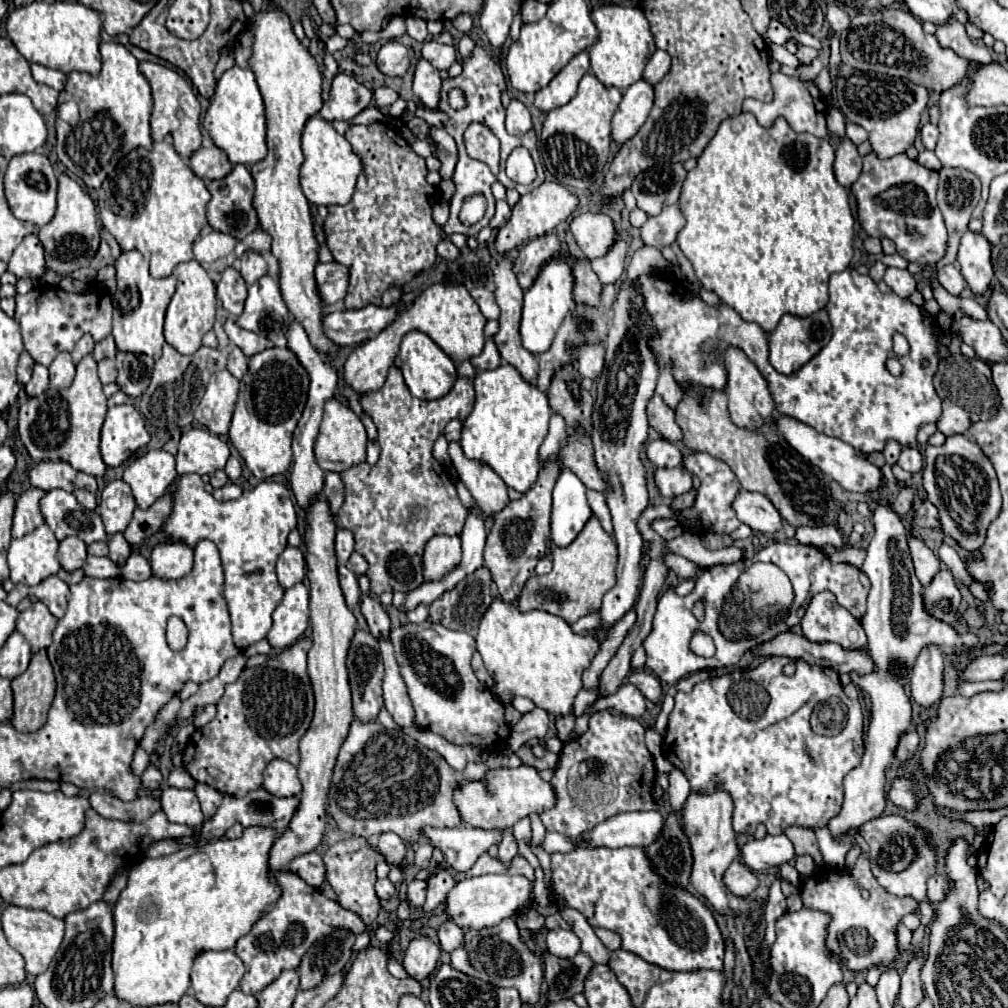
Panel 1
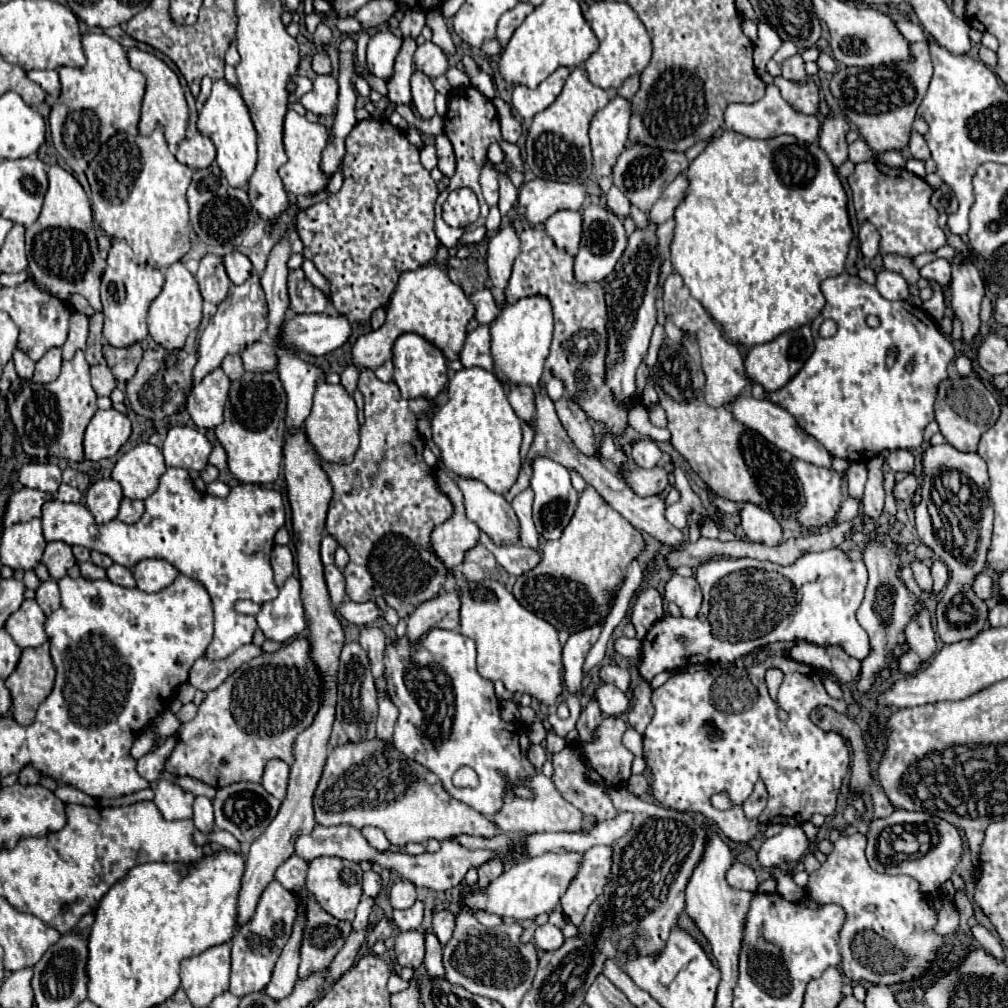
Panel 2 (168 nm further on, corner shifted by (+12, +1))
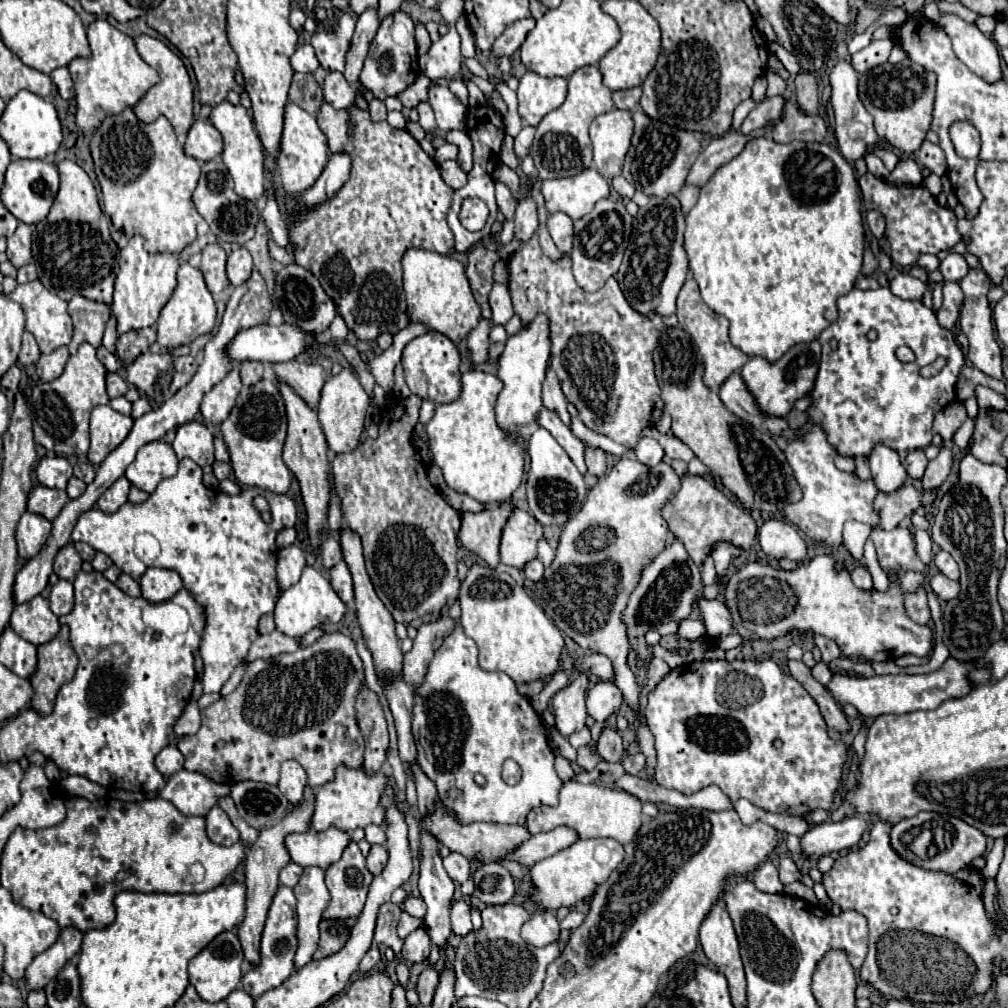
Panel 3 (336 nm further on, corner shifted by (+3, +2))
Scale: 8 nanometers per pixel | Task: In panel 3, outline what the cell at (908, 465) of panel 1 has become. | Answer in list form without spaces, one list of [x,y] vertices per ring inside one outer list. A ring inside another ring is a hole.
[[[911,450],[911,452],[907,454],[903,466],[905,466],[905,470],[907,470],[907,474],[909,474],[911,478],[921,480],[921,476],[923,476],[923,472],[925,472],[925,468],[927,468],[927,462],[929,462],[929,460],[925,458],[923,450]]]

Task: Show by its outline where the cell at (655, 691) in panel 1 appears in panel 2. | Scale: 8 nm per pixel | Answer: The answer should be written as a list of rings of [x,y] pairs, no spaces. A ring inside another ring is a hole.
[[[602,665],[600,671],[598,671],[598,675],[600,675],[600,679],[604,683],[610,683],[610,685],[618,687],[620,691],[628,691],[628,687],[630,687],[630,675],[628,675],[628,671],[624,671],[618,665]]]

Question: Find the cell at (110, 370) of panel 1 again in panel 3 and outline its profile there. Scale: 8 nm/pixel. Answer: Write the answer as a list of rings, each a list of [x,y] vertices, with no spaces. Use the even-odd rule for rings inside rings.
[[[109,372],[105,382],[107,382],[109,398],[117,398],[117,396],[123,396],[127,392],[127,382],[117,372]]]

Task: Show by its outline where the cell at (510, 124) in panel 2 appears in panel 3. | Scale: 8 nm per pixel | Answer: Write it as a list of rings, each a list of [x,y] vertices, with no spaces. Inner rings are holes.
[[[525,126],[525,128],[517,134],[517,138],[515,138],[515,154],[517,154],[519,158],[525,158],[525,156],[529,154],[533,136],[535,136],[535,128],[533,128],[533,126]]]

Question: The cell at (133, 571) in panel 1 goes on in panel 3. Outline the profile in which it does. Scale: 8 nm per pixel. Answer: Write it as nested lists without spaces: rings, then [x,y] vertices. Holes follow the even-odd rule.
[[[119,574],[119,578],[117,578],[117,582],[115,582],[125,594],[129,594],[129,596],[141,596],[141,588],[139,588],[139,582],[137,580],[133,580],[131,576],[127,576],[127,574]]]

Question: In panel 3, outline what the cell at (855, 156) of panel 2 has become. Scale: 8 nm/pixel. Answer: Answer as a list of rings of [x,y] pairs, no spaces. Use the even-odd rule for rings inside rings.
[[[867,152],[867,156],[863,156],[865,162],[867,162],[867,170],[873,174],[873,176],[879,176],[879,178],[887,178],[889,176],[889,170],[885,168],[885,164],[881,162],[879,156]]]

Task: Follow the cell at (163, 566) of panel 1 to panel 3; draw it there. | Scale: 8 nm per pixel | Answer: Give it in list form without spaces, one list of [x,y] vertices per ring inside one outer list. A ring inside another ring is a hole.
[[[147,568],[141,576],[143,598],[149,602],[163,602],[175,596],[175,592],[183,588],[181,576],[175,570],[167,568]]]

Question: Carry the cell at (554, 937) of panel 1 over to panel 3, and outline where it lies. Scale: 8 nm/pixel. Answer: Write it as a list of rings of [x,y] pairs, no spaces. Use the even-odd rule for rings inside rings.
[[[535,912],[523,926],[523,938],[533,946],[547,946],[559,940],[559,922],[553,912]]]

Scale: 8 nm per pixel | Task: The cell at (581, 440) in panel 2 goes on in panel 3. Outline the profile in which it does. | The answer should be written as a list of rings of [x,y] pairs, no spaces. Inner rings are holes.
[[[585,446],[585,462],[587,462],[587,468],[591,474],[595,476],[601,476],[605,472],[605,452],[599,450],[599,448],[589,448]]]

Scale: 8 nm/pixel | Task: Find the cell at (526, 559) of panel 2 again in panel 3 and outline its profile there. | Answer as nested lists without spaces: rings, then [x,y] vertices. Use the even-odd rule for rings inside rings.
[[[535,558],[535,560],[531,560],[531,564],[525,564],[525,566],[523,566],[523,574],[525,574],[529,580],[537,582],[537,580],[543,578],[543,568],[545,568],[545,566],[541,564],[541,560]]]

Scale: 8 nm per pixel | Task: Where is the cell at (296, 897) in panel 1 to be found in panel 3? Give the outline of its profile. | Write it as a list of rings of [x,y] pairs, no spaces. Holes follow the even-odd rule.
[[[279,886],[277,894],[271,902],[269,916],[265,922],[265,930],[261,936],[261,960],[257,964],[253,964],[241,980],[243,990],[247,994],[251,994],[253,998],[261,996],[263,992],[267,992],[271,988],[277,988],[279,984],[283,984],[283,980],[287,980],[293,974],[293,970],[295,970],[293,968],[293,956],[297,950],[295,924],[297,924],[297,920],[295,920],[295,894],[287,886]]]

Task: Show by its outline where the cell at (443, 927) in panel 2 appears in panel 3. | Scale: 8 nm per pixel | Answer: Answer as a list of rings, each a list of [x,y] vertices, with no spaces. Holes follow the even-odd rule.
[[[457,900],[451,906],[451,930],[455,936],[465,936],[467,932],[471,932],[471,906],[467,900]]]

